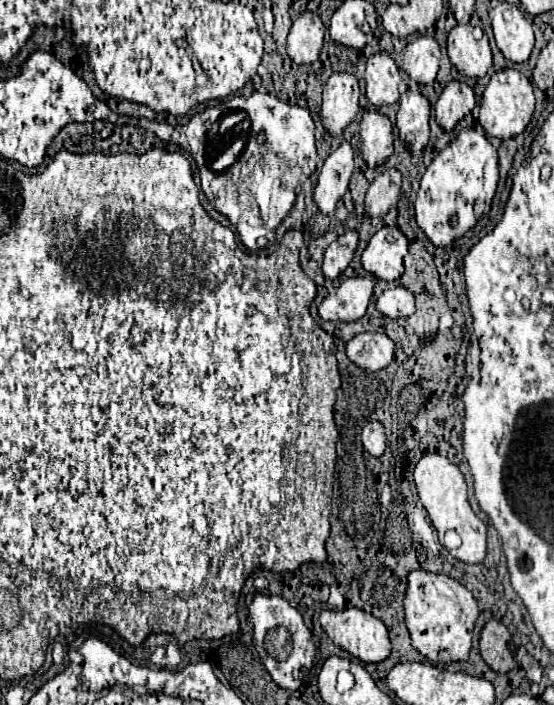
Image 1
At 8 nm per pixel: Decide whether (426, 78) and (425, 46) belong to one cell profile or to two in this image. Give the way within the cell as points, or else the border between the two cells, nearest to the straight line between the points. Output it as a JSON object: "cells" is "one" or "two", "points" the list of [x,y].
{"cells":"one","points":[[428,71]]}

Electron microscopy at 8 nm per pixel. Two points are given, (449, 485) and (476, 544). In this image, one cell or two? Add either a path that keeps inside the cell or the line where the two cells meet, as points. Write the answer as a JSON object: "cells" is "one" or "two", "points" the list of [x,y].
{"cells":"one","points":[[456,522]]}

